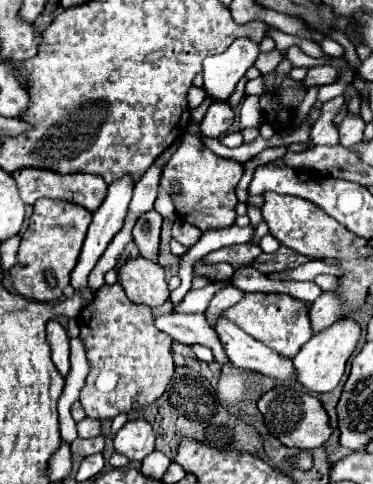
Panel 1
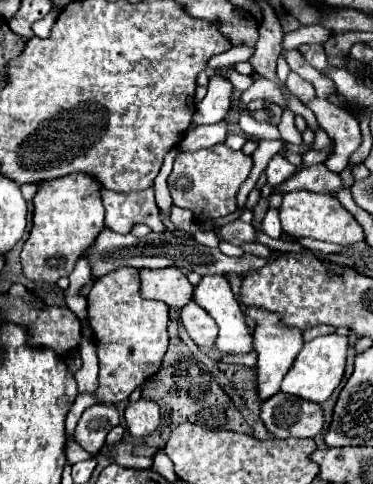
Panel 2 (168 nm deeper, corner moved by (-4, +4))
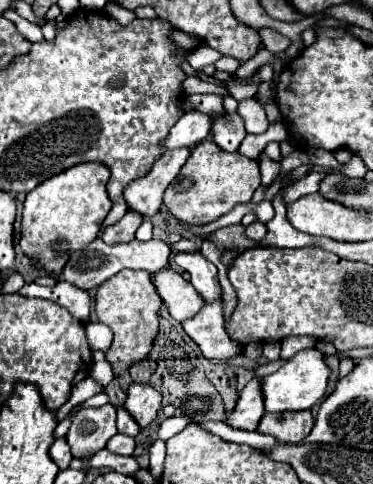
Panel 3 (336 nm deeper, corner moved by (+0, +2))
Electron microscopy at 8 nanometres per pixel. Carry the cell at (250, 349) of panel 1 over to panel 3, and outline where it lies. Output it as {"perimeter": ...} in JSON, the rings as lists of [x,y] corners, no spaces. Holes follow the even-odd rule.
{"perimeter":[[[184,252],[184,254],[176,254],[174,262],[184,268],[190,276],[192,276],[192,286],[202,294],[202,298],[210,304],[216,298],[220,298],[222,288],[218,284],[218,276],[216,276],[216,266],[212,262],[208,262],[200,252]]]}

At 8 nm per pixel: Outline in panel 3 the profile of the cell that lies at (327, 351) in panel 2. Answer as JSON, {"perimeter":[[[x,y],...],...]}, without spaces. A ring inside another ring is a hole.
{"perimeter":[[[308,348],[294,358],[290,358],[284,366],[280,366],[274,374],[262,378],[262,398],[266,412],[296,412],[310,410],[316,402],[322,400],[326,392],[326,382],[330,376],[330,368],[324,362],[324,354],[316,348]]]}

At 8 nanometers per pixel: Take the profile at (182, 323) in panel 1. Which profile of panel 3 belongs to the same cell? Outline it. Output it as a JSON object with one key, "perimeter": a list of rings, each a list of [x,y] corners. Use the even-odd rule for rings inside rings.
{"perimeter":[[[216,300],[216,304],[206,304],[194,318],[188,318],[182,326],[208,360],[228,360],[242,354],[242,348],[236,346],[224,330],[222,300]]]}

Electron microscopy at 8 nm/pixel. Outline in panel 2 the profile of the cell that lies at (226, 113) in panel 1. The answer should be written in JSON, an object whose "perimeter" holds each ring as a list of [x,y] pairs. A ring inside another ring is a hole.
{"perimeter":[[[220,120],[212,126],[208,126],[208,124],[196,126],[194,132],[188,132],[184,136],[184,140],[180,142],[180,148],[184,152],[192,152],[192,150],[198,150],[198,148],[210,148],[218,142],[224,142],[226,134],[228,134],[228,122],[226,120]]]}

